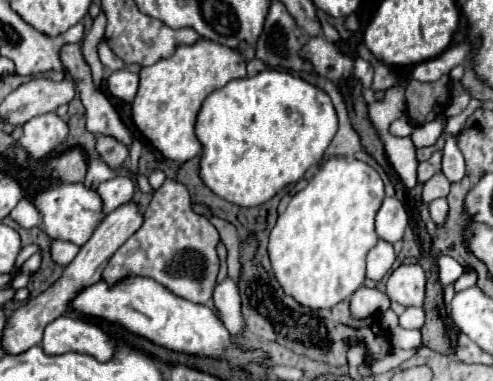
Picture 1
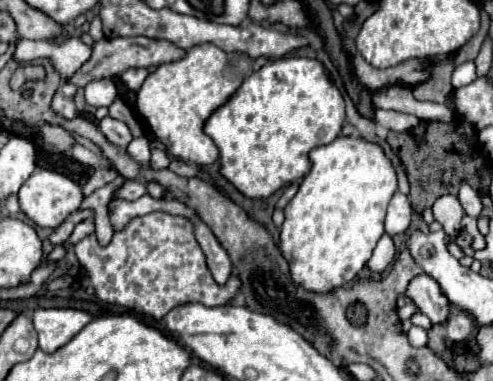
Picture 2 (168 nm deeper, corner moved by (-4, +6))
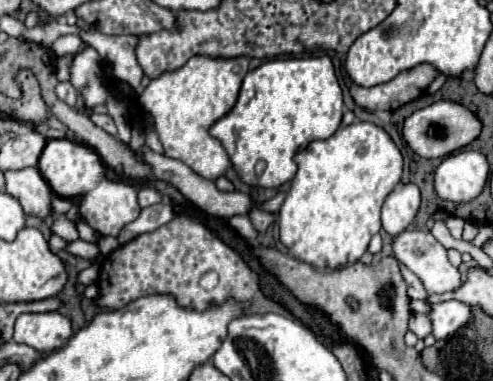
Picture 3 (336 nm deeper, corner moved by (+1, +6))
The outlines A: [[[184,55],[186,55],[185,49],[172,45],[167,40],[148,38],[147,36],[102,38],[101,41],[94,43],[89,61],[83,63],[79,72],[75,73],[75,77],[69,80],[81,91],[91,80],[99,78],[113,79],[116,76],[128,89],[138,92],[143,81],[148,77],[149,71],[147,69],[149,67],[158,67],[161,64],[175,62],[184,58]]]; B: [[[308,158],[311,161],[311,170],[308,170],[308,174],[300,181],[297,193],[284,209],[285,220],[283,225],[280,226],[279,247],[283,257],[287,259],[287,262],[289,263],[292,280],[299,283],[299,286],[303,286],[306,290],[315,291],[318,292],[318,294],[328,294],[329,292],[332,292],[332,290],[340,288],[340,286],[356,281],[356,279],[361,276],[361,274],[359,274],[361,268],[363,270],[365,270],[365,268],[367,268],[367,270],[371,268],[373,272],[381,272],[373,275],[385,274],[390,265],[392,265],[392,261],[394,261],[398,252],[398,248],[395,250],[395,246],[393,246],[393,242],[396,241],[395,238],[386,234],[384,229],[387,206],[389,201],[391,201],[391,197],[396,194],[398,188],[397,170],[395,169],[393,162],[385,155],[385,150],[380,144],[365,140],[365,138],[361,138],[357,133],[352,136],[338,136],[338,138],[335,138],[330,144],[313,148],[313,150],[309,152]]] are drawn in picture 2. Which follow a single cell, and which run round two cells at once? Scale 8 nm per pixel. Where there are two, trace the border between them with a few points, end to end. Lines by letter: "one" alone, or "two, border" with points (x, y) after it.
A: two, border (146, 69), (143, 67), (129, 68), (119, 77)
B: two, border (384, 232), (376, 242), (370, 258), (366, 262), (366, 267)

